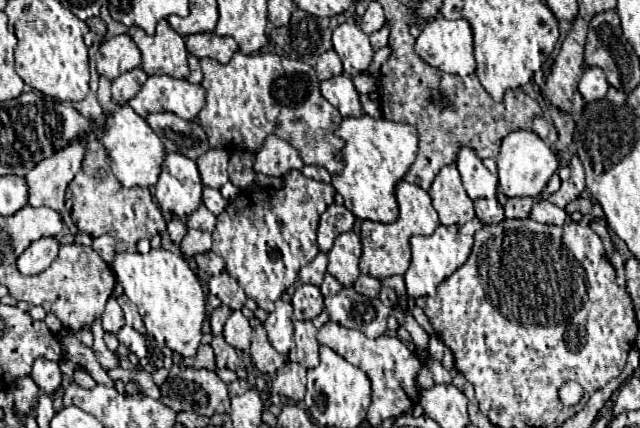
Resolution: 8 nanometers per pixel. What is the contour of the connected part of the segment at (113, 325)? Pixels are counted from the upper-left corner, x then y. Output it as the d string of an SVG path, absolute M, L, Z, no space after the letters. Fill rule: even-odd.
M111 297L111 299L107 301L107 307L105 307L105 313L103 313L101 321L103 321L103 329L105 329L107 333L117 333L117 331L125 325L123 311L121 311L121 307L117 305L115 297Z

